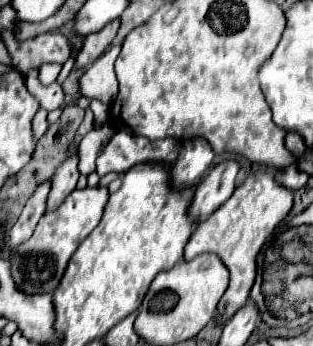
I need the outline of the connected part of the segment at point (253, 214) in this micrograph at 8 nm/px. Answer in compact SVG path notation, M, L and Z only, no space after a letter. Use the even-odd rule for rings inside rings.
M275 169L249 175L235 189L235 193L211 215L211 219L205 219L197 225L197 229L185 245L185 261L191 261L201 253L215 253L231 273L229 289L217 305L217 323L225 323L227 319L231 319L231 315L235 315L235 311L239 311L247 303L249 291L257 275L257 255L265 239L273 235L275 227L285 219L285 215L293 207L293 191L277 185L273 181L273 175Z

